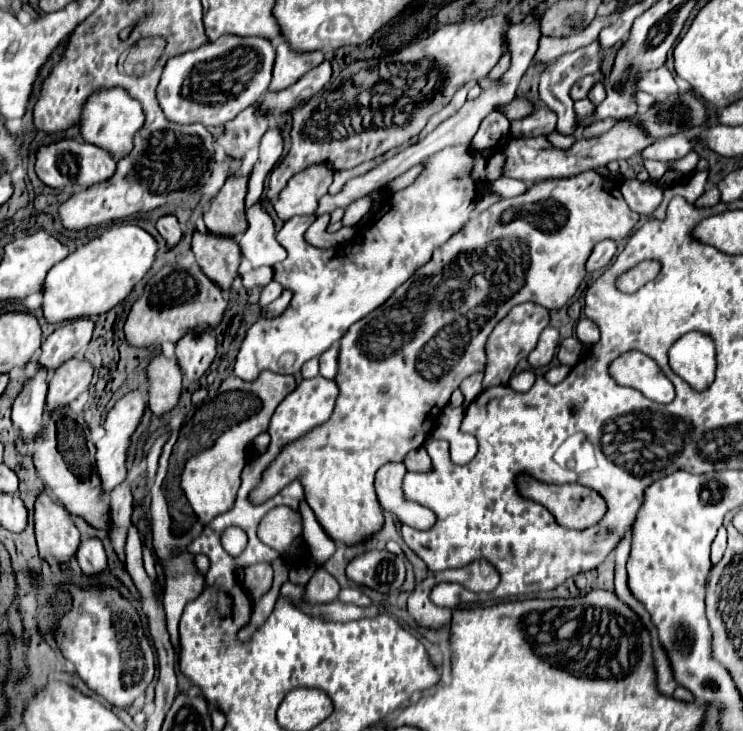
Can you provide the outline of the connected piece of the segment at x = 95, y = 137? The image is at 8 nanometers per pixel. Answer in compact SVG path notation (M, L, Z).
M110 88L104 92L94 92L84 106L80 120L80 134L86 142L92 142L106 152L110 152L116 160L128 156L134 148L134 134L144 126L144 112L138 100L128 96L120 88Z

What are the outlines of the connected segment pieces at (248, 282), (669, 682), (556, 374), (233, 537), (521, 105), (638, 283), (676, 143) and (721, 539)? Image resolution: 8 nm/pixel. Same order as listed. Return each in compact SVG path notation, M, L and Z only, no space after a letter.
M256 268L256 270L250 270L242 276L242 282L244 282L244 288L250 290L250 288L264 288L272 282L272 270L270 268Z
M662 646L654 648L654 660L656 660L656 674L658 674L658 690L666 696L672 696L676 688L676 680L674 680L674 672L672 672L668 654Z
M556 366L556 368L550 368L544 378L550 382L550 384L560 384L570 372L570 366Z
M237 526L227 528L226 532L222 534L222 546L224 546L224 550L226 550L232 558L236 558L236 556L240 556L240 554L244 552L246 540L248 540L248 538L244 536L242 529Z
M518 98L512 100L508 106L502 108L502 112L504 112L504 116L506 116L508 120L524 118L524 116L528 116L532 110L534 110L534 106L532 106L528 100L518 100Z
M644 260L638 266L634 266L632 270L628 270L626 274L620 276L618 280L618 288L622 292L636 292L638 288L642 288L646 282L654 280L660 272L660 264L654 260Z
M676 134L664 140L656 140L654 144L642 150L644 160L660 160L660 162L674 162L684 158L692 150L692 142L684 134Z
M722 526L722 528L718 530L718 536L716 536L714 542L712 542L712 554L710 554L712 564L718 564L718 562L720 562L724 550L726 550L726 528Z

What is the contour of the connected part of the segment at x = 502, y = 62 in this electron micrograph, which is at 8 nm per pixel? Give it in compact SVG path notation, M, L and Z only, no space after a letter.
M504 52L504 54L500 56L498 64L494 66L494 70L492 70L488 76L490 76L490 78L500 78L508 68L510 68L510 56L508 56L508 52Z

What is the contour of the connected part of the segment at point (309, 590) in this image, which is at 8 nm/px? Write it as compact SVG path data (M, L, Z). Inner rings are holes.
M323 568L317 569L304 588L304 602L323 604L334 602L338 598L340 585L337 580ZM322 569L322 570L319 570Z

